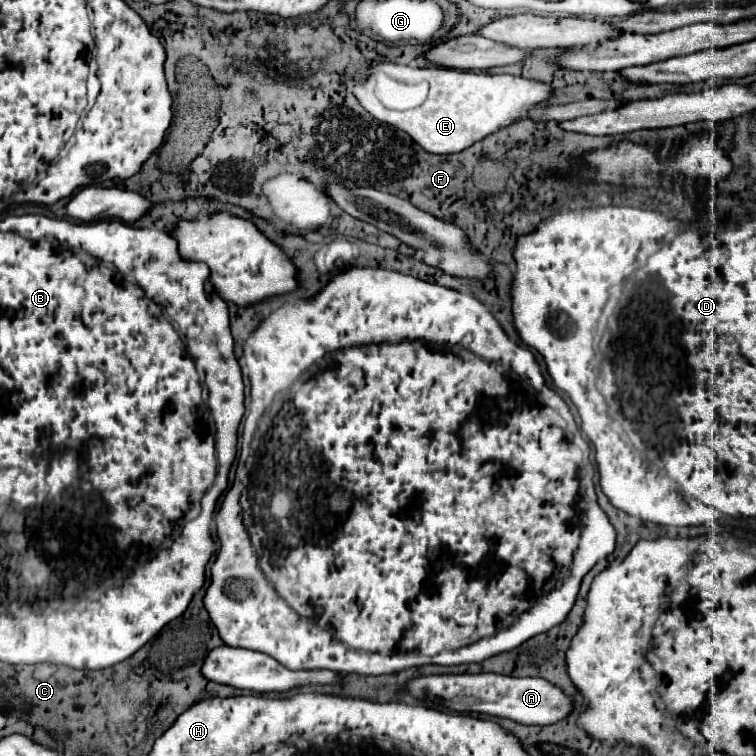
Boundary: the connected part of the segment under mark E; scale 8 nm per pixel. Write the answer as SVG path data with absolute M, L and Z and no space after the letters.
M380 64L380 66L372 68L370 76L362 78L362 84L356 88L354 94L360 100L362 108L366 108L376 120L404 130L420 148L424 148L426 152L432 152L432 154L456 154L456 152L472 146L474 142L490 136L492 132L508 128L514 122L526 118L532 108L536 108L542 102L548 102L548 98L552 98L552 90L548 90L548 86L544 86L544 82L532 82L530 78L516 78L516 76L508 76L508 74L486 74L486 72L484 74L474 74L474 72L460 72L460 70L452 70L452 68L422 68L420 70L420 68L404 66L404 76L414 78L414 80L426 80L430 84L430 92L428 92L426 102L420 104L418 108L398 112L398 110L390 110L384 104L380 104L380 100L374 96L376 82L372 78L372 72L376 72L376 70L394 72L396 68L400 68L400 66Z

